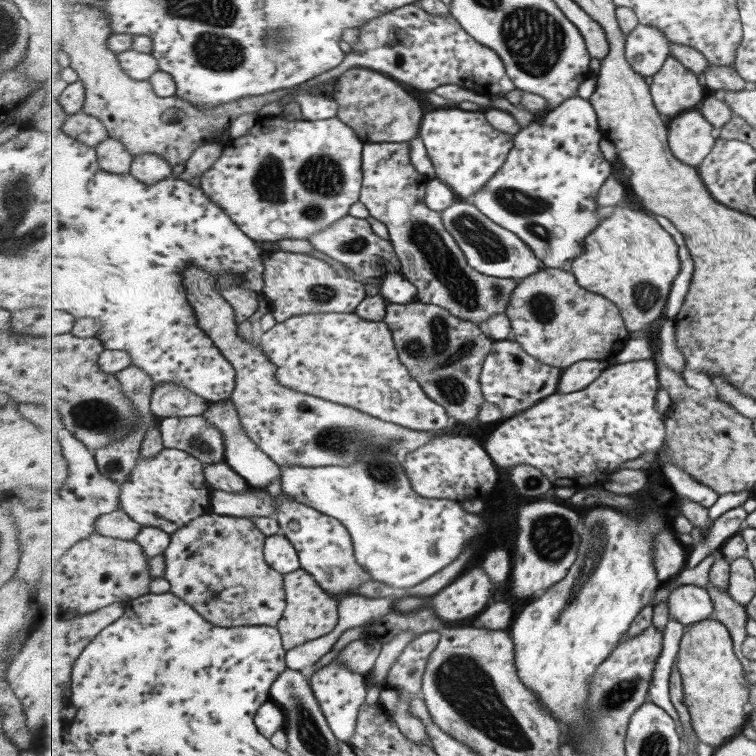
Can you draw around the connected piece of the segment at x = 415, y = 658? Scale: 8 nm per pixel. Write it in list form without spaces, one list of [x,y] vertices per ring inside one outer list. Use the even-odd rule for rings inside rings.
[[[435,630],[417,635],[403,648],[403,652],[398,654],[387,677],[386,685],[405,690],[412,696],[419,695],[429,659],[436,650],[440,638],[440,633]]]

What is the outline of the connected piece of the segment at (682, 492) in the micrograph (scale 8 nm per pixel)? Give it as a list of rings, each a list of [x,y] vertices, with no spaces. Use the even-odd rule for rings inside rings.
[[[669,462],[663,473],[669,486],[679,497],[690,499],[708,509],[719,500],[720,494],[718,492],[695,480],[689,472],[685,472],[680,466],[675,466]]]

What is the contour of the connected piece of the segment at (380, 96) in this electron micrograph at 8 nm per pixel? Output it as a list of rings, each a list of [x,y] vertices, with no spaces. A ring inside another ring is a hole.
[[[353,67],[345,71],[336,85],[334,99],[340,105],[338,117],[366,143],[397,141],[407,143],[420,134],[424,119],[419,100],[399,82],[379,71]]]

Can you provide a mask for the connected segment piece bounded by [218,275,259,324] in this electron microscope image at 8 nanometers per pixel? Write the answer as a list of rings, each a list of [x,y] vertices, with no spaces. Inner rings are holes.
[[[225,275],[218,284],[222,295],[233,305],[238,324],[249,320],[259,308],[259,294],[240,284],[242,278],[239,275]]]

